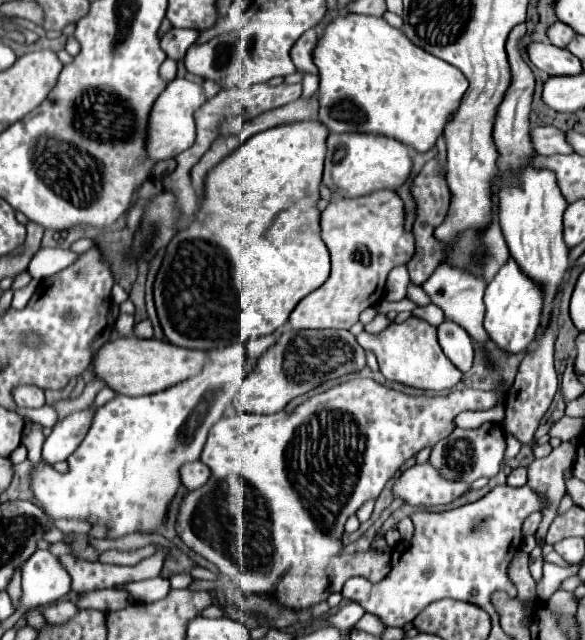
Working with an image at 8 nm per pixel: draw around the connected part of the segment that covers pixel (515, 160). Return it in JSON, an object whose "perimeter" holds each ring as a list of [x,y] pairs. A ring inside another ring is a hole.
{"perimeter":[[[519,24],[511,30],[509,38],[507,38],[507,56],[509,56],[509,64],[511,64],[511,86],[509,90],[505,92],[505,98],[499,106],[499,112],[497,112],[497,118],[495,118],[495,130],[493,130],[493,136],[495,136],[495,146],[501,154],[499,158],[499,174],[495,176],[495,200],[497,200],[497,178],[501,176],[501,172],[509,166],[521,166],[529,156],[531,156],[531,138],[529,138],[529,112],[531,112],[531,96],[533,96],[533,90],[535,90],[535,76],[531,72],[531,68],[527,66],[527,62],[523,62],[521,58],[521,50],[519,50],[519,42],[521,38],[525,36],[527,32],[527,26],[525,24]]]}

